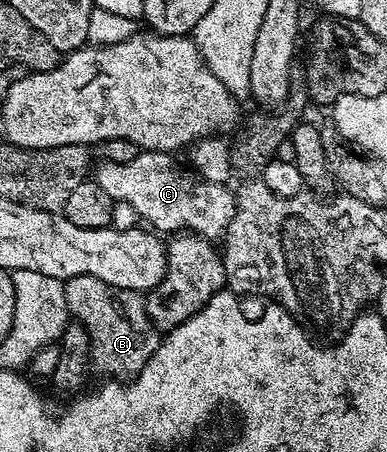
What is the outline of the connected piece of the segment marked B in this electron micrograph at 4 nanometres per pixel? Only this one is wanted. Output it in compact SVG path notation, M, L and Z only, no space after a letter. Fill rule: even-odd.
M92 275L67 277L64 284L71 318L84 326L90 336L93 368L97 372L99 369L106 379L133 379L142 373L160 344L160 330L148 315L145 296L137 289L123 293ZM122 297L126 297L126 301Z

